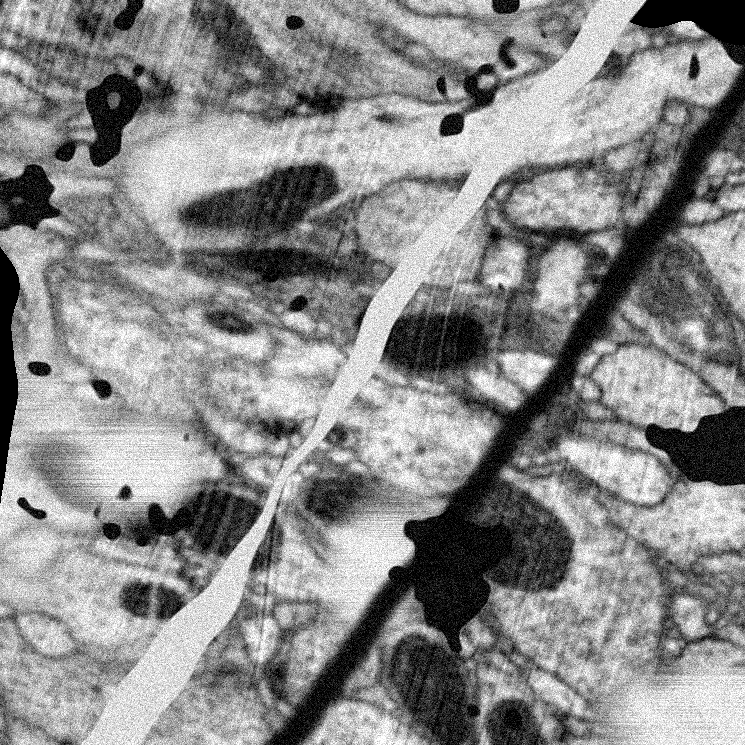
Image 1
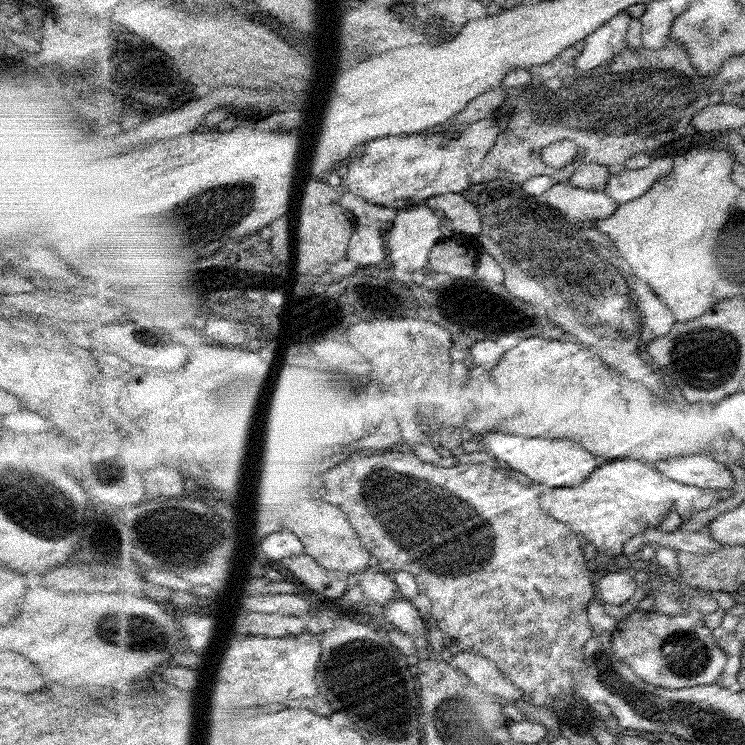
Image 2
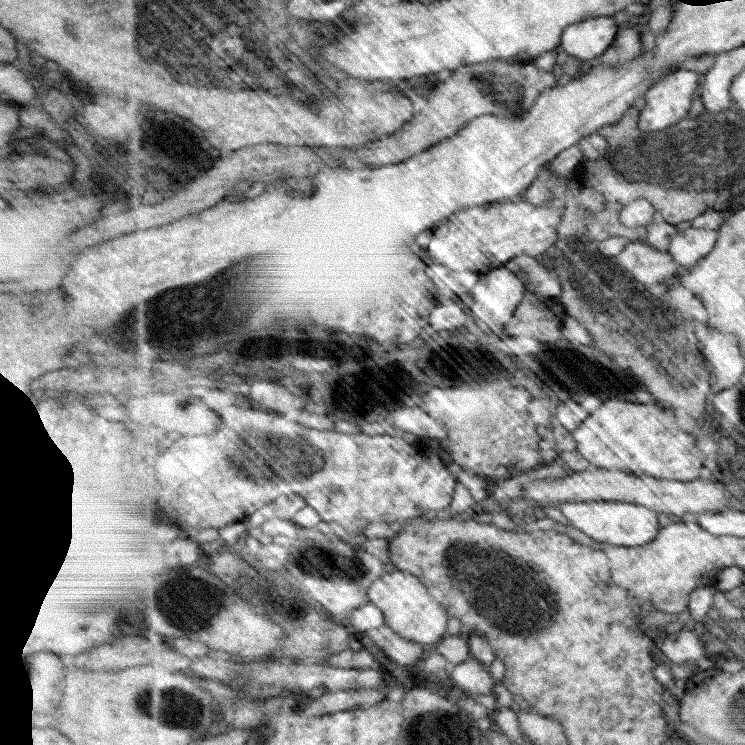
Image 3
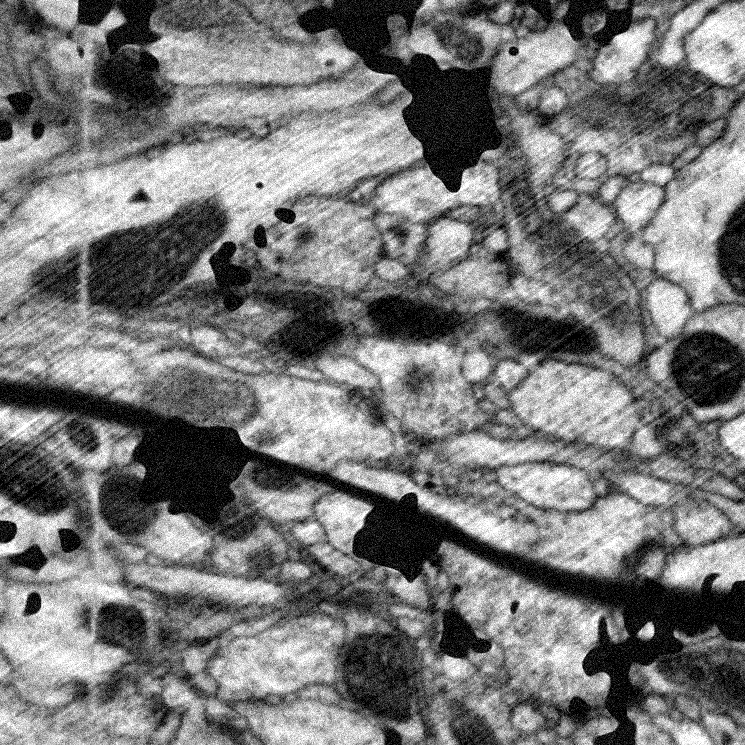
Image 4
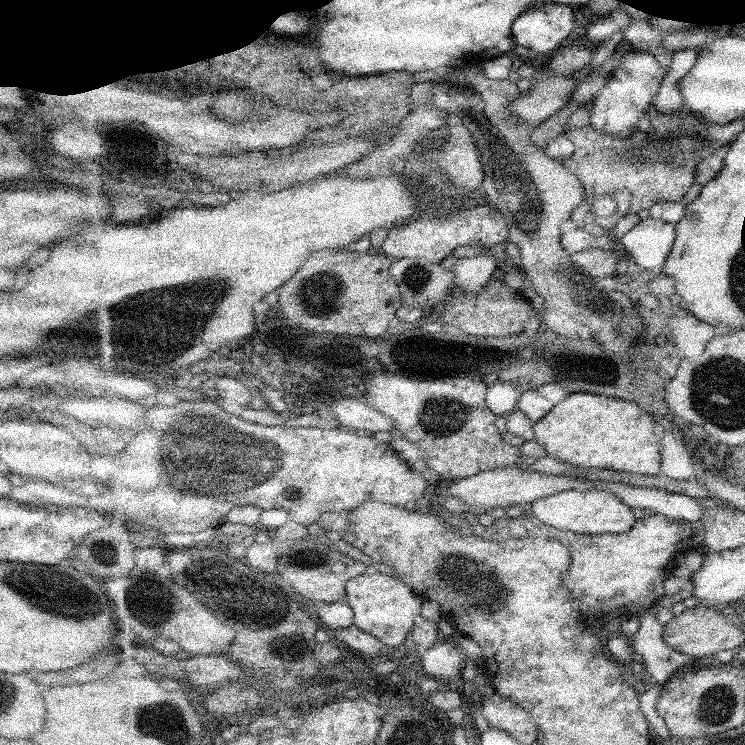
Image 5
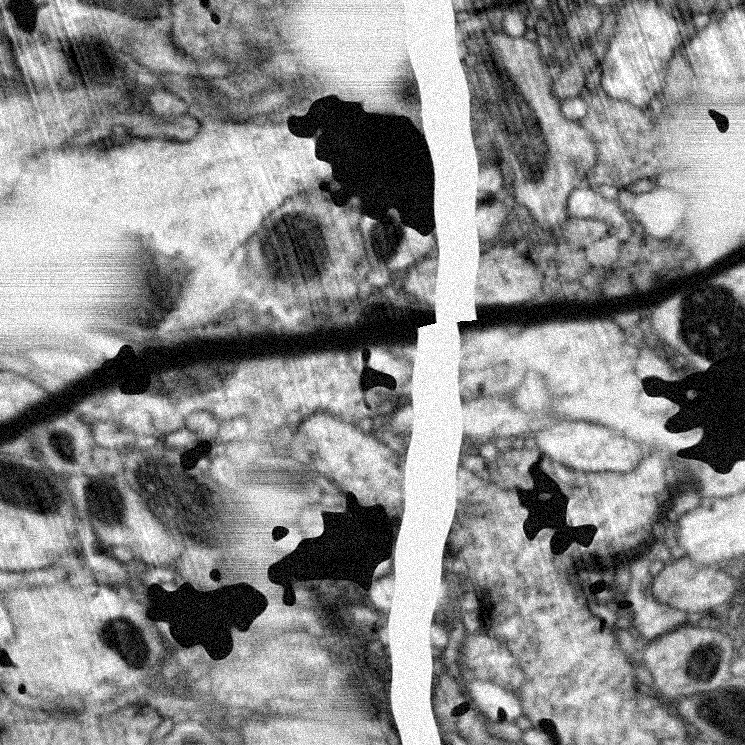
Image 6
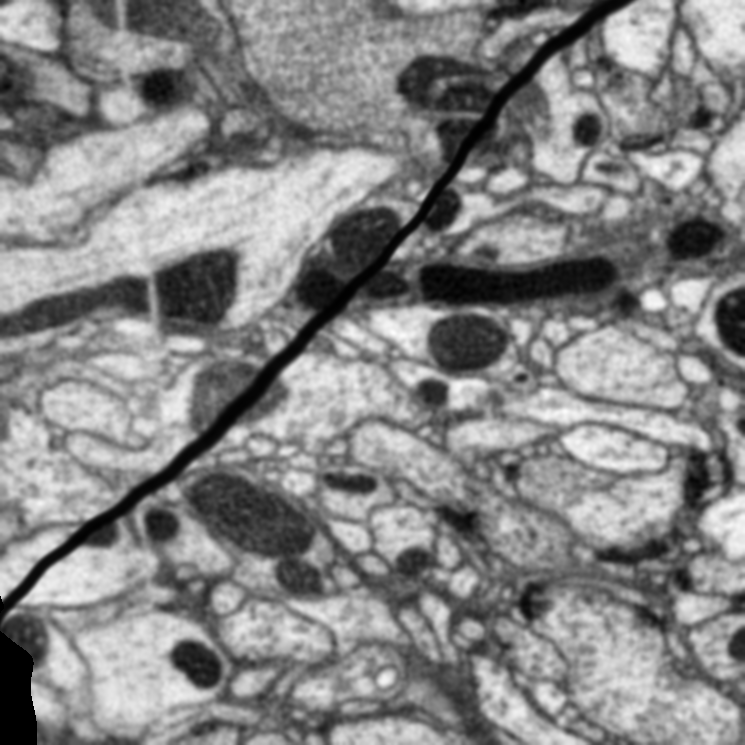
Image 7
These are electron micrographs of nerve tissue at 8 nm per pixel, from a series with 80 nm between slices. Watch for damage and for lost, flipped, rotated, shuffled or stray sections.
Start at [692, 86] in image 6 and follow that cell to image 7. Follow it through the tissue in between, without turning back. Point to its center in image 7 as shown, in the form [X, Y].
[685, 56]

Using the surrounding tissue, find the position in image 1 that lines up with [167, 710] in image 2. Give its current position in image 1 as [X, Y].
[229, 716]

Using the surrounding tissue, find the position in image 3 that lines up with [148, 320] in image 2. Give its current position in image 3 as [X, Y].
[192, 391]

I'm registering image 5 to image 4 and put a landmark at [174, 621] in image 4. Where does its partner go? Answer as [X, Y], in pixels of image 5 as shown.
[211, 712]

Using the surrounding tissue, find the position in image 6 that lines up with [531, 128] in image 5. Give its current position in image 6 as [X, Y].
[543, 81]

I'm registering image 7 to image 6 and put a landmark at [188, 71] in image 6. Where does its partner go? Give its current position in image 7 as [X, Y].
[260, 96]

